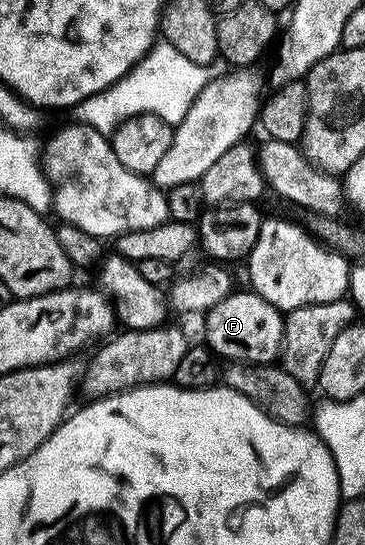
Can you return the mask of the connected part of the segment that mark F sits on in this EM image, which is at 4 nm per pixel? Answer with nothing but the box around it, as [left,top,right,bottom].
[204,289,285,363]

